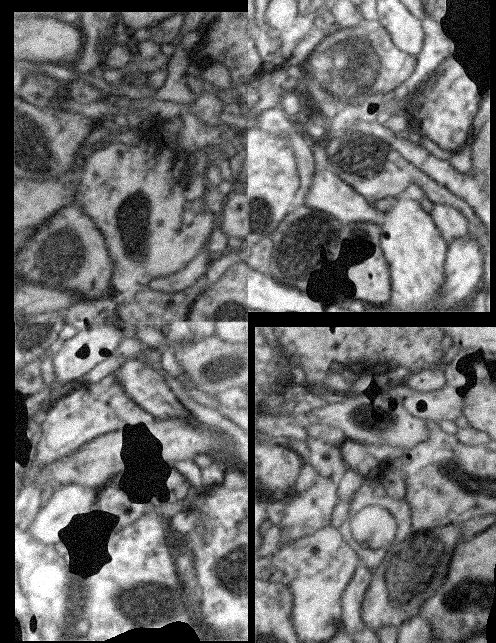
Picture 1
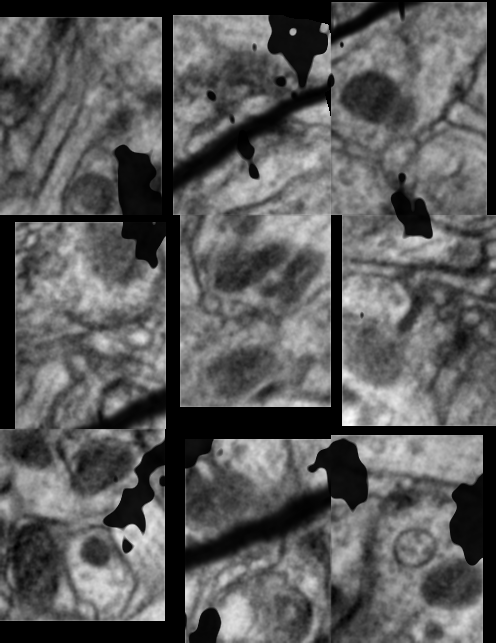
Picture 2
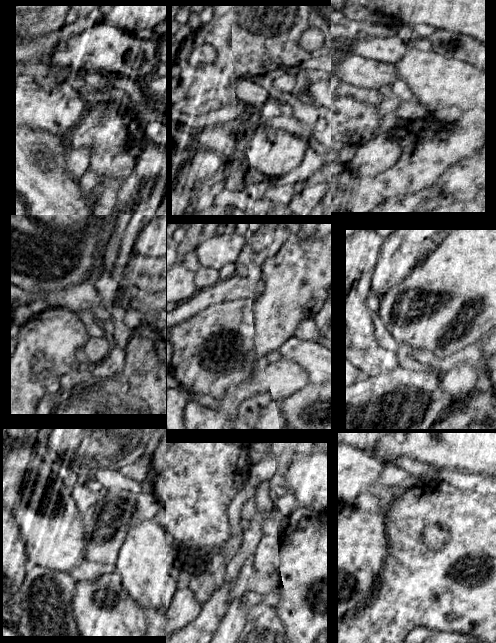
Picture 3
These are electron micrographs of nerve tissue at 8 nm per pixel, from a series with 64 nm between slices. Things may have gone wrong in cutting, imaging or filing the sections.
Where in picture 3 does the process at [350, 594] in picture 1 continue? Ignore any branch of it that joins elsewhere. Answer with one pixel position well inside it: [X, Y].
[352, 328]

